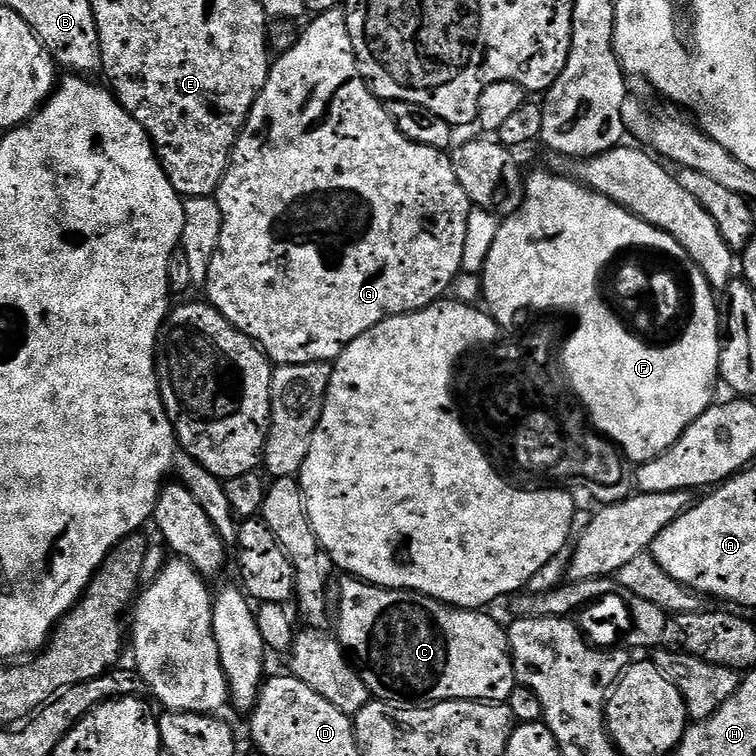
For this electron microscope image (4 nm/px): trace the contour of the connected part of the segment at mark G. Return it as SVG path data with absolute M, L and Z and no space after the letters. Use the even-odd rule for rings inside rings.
M331 8L329 12L313 15L311 19L308 29L297 35L295 46L288 52L279 53L271 61L266 82L232 147L228 169L214 197L222 216L222 230L214 258L210 258L208 276L202 285L203 291L208 291L207 303L213 304L237 332L257 341L264 355L276 366L334 362L342 350L354 342L354 338L366 334L366 330L378 326L378 322L387 316L401 316L435 304L447 293L444 291L451 286L452 279L461 275L468 213L474 208L466 198L466 190L458 186L458 174L454 174L451 155L406 138L380 97L375 96L368 83L360 77L345 9Z

